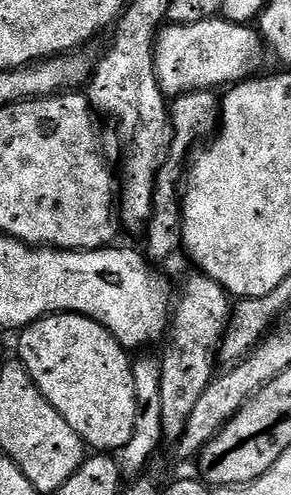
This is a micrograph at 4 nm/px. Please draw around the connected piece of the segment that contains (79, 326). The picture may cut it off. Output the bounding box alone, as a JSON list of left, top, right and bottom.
[17,313,136,451]

